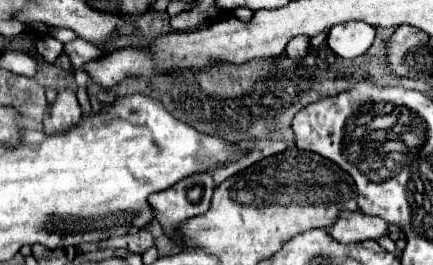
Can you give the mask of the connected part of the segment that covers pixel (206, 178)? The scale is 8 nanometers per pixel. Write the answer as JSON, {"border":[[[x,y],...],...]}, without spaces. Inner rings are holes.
{"border":[[[192,173],[170,189],[150,195],[150,207],[154,209],[154,217],[162,225],[164,233],[168,237],[176,237],[174,229],[178,223],[208,211],[212,191],[214,181],[210,173]]]}

